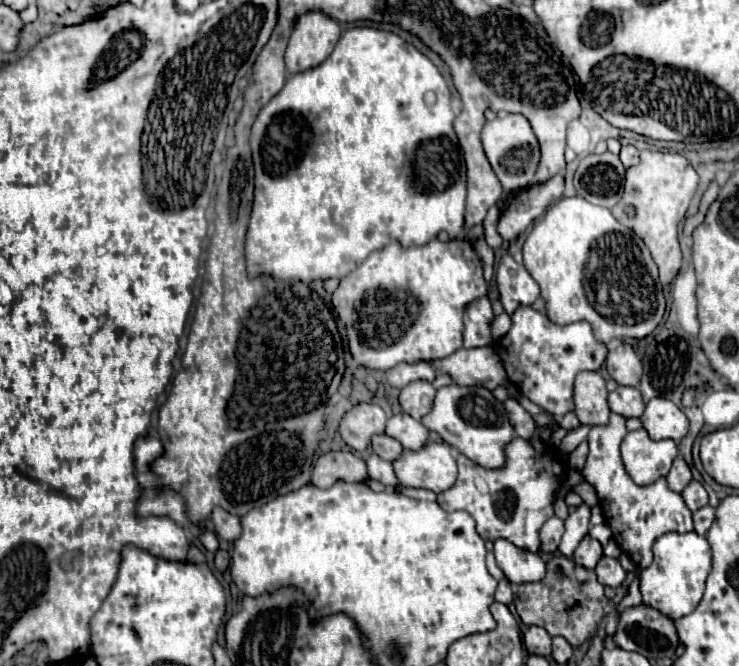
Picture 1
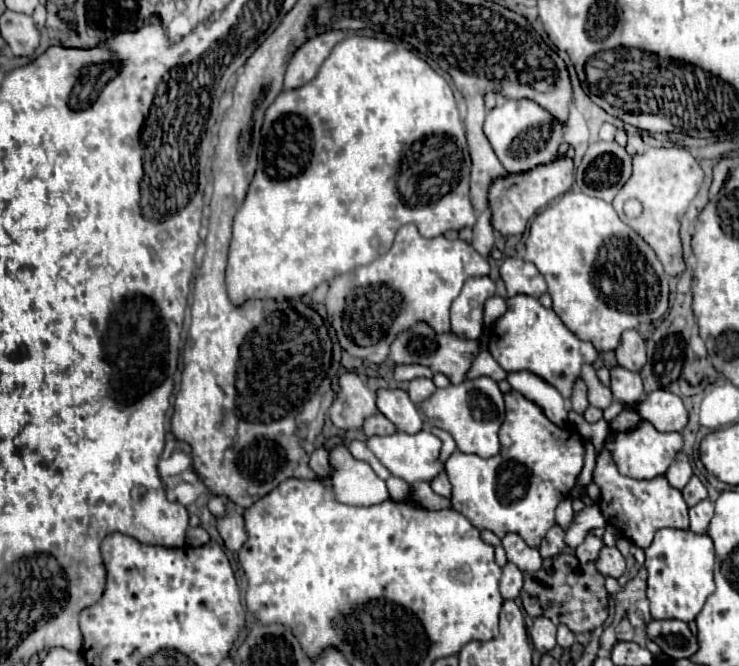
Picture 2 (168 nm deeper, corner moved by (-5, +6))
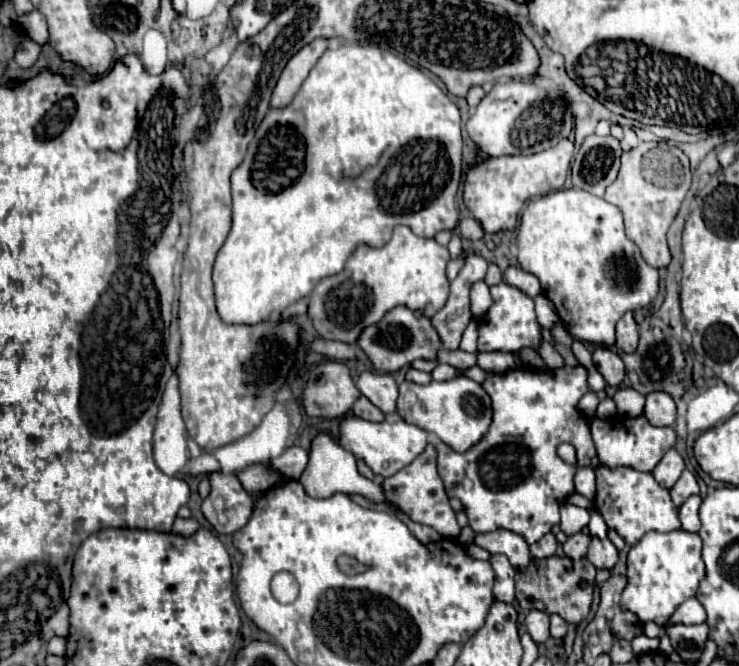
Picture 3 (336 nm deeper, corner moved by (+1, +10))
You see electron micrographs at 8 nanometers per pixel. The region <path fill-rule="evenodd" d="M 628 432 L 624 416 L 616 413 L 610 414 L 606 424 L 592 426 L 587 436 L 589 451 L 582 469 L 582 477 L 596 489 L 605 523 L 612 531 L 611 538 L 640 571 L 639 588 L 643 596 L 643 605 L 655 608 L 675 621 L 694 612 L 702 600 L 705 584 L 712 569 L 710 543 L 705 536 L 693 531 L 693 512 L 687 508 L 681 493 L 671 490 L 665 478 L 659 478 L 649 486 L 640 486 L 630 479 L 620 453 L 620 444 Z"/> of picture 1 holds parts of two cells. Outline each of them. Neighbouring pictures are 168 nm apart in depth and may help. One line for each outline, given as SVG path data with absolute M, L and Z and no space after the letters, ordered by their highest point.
M616 413L610 414L606 424L592 426L587 436L589 451L582 477L596 489L605 523L612 531L611 538L641 571L652 563L652 546L659 536L666 532L693 531L693 512L687 508L681 493L671 490L665 478L649 486L640 486L630 479L620 453L620 444L628 432L624 416Z
M694 531L687 534L666 532L656 539L652 552L652 563L640 571L639 588L643 605L655 608L672 621L691 614L702 600L712 569L711 549L707 538Z

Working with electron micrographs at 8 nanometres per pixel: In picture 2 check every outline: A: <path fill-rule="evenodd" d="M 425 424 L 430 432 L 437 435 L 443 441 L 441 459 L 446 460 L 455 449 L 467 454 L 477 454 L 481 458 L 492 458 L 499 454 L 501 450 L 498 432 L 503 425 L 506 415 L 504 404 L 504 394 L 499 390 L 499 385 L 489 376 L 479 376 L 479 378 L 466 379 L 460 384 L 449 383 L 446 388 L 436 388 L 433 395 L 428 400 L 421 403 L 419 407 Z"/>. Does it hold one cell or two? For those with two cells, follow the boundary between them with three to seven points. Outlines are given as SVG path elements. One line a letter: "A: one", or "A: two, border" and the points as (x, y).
A: two, border (428, 426), (433, 425), (445, 430), (453, 439), (457, 448)

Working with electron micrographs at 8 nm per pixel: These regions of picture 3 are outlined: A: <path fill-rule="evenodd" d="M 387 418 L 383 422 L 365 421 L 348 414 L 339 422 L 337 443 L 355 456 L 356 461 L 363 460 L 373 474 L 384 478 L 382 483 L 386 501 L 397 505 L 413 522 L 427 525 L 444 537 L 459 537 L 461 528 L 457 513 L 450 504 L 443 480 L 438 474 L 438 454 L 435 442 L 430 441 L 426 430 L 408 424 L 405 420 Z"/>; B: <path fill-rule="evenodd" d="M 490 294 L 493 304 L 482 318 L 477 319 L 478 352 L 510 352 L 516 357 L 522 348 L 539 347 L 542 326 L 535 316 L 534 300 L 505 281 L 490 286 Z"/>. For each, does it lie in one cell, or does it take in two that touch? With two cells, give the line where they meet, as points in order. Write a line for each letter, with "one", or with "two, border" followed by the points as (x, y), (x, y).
A: two, border (430, 441), (418, 456), (402, 469), (384, 479)
B: one

